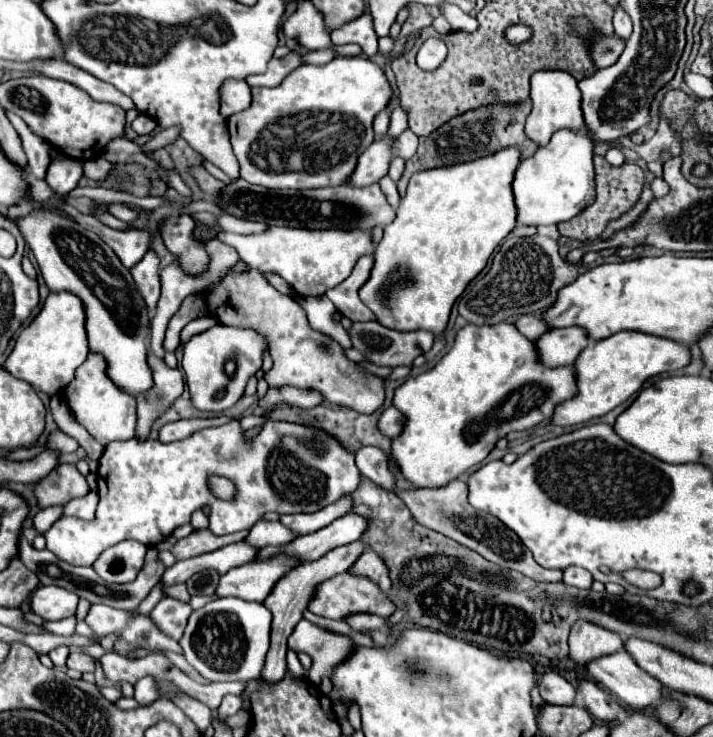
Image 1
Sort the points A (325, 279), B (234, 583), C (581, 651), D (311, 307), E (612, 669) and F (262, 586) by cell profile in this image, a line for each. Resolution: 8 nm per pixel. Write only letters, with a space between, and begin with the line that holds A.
A
B F
C
D
E

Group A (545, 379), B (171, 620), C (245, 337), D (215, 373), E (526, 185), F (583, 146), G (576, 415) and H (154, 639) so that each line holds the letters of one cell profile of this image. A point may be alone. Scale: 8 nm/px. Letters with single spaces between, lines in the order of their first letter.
A
B
C D
E F
G
H

